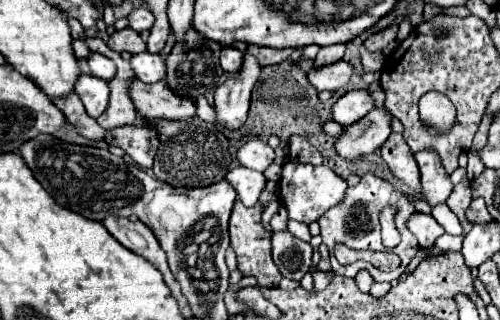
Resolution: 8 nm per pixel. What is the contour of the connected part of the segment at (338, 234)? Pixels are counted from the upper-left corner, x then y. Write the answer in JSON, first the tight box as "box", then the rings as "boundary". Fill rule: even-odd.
{"box":[317,173,419,281],"boundary":[[[367,173],[367,175],[361,177],[359,185],[347,189],[347,195],[345,195],[345,199],[343,199],[341,203],[335,205],[331,211],[327,211],[317,223],[321,225],[323,243],[329,247],[329,253],[331,253],[331,255],[333,255],[333,245],[335,245],[335,243],[345,243],[349,249],[357,249],[357,251],[363,251],[363,249],[369,249],[369,251],[391,251],[391,253],[399,255],[399,257],[401,257],[401,265],[399,265],[399,269],[395,269],[395,271],[391,271],[391,273],[379,271],[379,269],[375,269],[373,265],[369,265],[369,269],[367,269],[375,281],[393,281],[393,279],[397,279],[397,277],[407,269],[409,261],[411,261],[411,259],[417,255],[417,251],[419,251],[417,239],[415,239],[413,233],[405,227],[405,221],[411,217],[413,211],[415,211],[415,207],[413,207],[413,205],[405,199],[405,195],[403,195],[401,191],[397,191],[389,181],[385,181],[385,179],[381,179],[381,177],[373,175],[373,173]],[[383,207],[395,207],[395,211],[397,211],[395,221],[397,221],[397,229],[399,229],[399,233],[401,233],[401,243],[399,243],[397,247],[393,247],[393,249],[389,249],[389,247],[385,247],[385,245],[381,243],[379,213],[381,213]]]}

